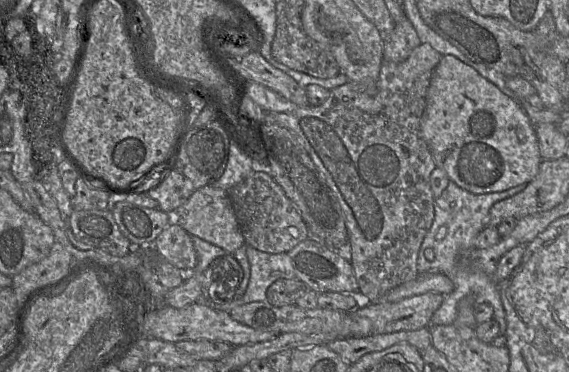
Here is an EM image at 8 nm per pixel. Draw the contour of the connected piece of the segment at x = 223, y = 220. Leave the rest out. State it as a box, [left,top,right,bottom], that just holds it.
[168,185,245,253]

